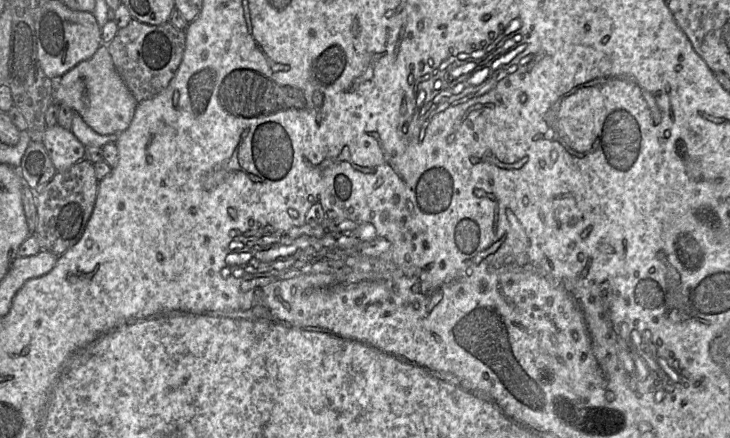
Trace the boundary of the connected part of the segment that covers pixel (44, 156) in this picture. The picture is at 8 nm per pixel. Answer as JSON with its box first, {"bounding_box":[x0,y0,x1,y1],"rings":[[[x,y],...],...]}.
{"bounding_box":[19,141,57,191],"rings":[[[33,141],[22,157],[19,171],[23,181],[33,191],[39,191],[57,172],[43,143]]]}

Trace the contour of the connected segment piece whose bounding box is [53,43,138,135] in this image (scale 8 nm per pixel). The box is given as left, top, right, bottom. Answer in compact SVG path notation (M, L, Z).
M102 43L90 59L78 63L55 81L53 101L64 104L76 111L96 133L100 135L120 134L130 126L138 102L117 72L107 44Z

